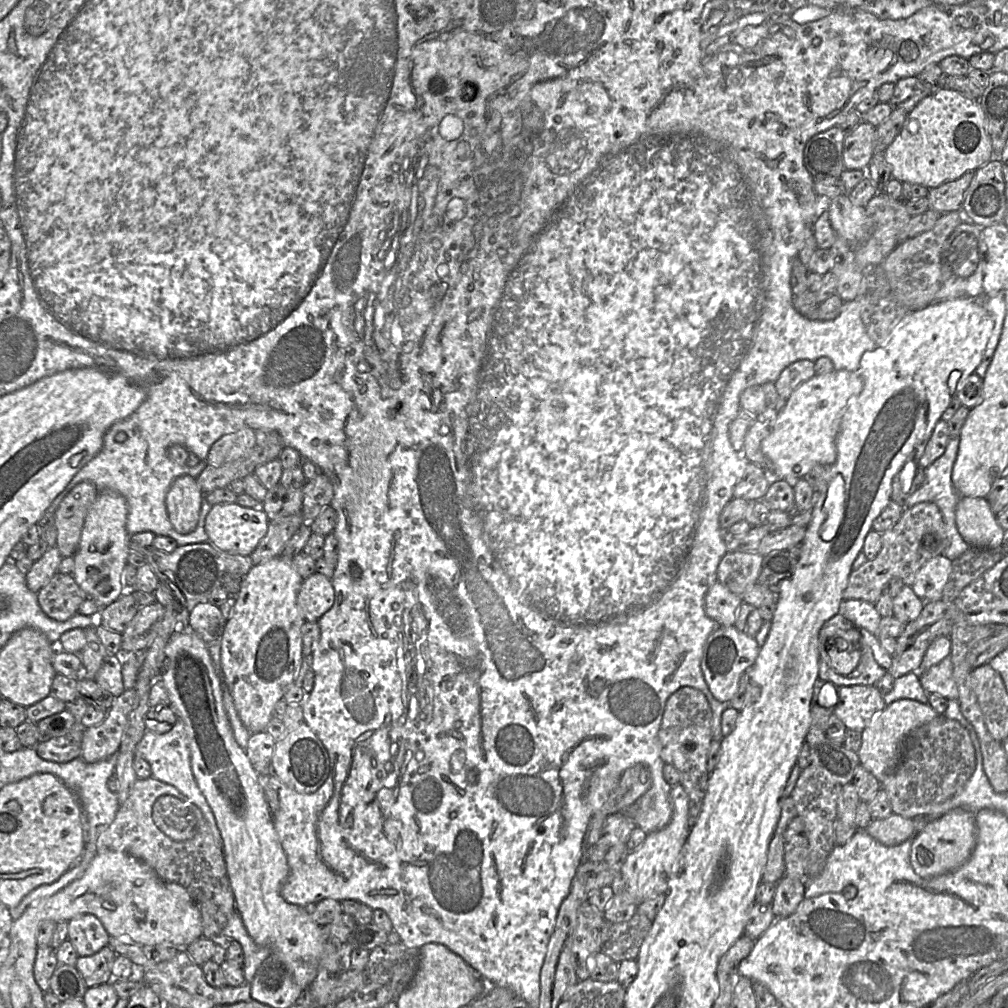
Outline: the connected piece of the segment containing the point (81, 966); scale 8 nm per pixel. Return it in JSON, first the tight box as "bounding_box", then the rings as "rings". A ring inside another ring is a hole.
{"bounding_box":[75,945,117,987],"rings":[[[106,945],[88,956],[78,956],[75,968],[81,974],[87,987],[109,982],[112,979],[111,968],[117,954]]]}

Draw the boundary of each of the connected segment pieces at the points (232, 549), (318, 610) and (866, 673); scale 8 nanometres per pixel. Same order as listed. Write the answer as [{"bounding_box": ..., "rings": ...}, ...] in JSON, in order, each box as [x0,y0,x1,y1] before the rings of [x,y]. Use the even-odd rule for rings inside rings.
[{"bounding_box":[205,503,270,556],"rings":[[[236,503],[212,506],[205,520],[208,541],[217,549],[233,554],[250,556],[268,532],[270,521],[262,508],[246,508]]]},{"bounding_box":[297,574,335,623],"rings":[[[314,574],[305,579],[299,590],[297,604],[306,623],[317,623],[333,607],[335,590],[327,577]]]},{"bounding_box":[819,614,893,687],"rings":[[[837,614],[829,619],[819,634],[819,678],[836,687],[875,685],[890,672],[893,657],[881,646],[878,638]]]}]

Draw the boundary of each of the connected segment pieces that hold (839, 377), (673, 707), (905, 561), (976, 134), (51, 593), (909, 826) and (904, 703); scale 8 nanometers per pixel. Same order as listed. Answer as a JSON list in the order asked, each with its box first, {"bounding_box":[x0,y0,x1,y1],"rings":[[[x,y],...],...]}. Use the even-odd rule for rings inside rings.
[{"bounding_box":[762,370,863,483],"rings":[[[835,370],[825,375],[815,375],[803,383],[787,399],[768,436],[762,442],[762,450],[770,464],[771,478],[783,478],[795,483],[817,464],[829,466],[837,457],[837,437],[841,417],[850,400],[863,389],[860,372]]]},{"bounding_box":[658,687,713,824],"rings":[[[682,687],[667,700],[658,737],[662,760],[673,765],[689,797],[689,824],[696,823],[704,802],[711,772],[707,769],[708,753],[713,741],[712,710],[705,694],[693,687]]]},{"bounding_box":[843,502,947,604],"rings":[[[931,502],[915,504],[906,508],[899,521],[881,534],[881,540],[882,547],[877,556],[851,571],[843,599],[861,599],[874,604],[883,587],[895,577],[901,579],[904,585],[911,586],[917,570],[931,558],[942,554],[947,546],[942,513]]]},{"bounding_box":[884,88,992,189],"rings":[[[945,88],[927,95],[908,114],[901,132],[885,150],[884,157],[892,179],[928,189],[954,181],[965,173],[975,172],[992,158],[991,139],[979,100]]]},{"bounding_box":[37,573,86,622],"rings":[[[60,573],[54,575],[37,593],[37,599],[41,610],[46,616],[58,622],[67,621],[79,613],[79,608],[86,598],[86,594],[71,575]]]},{"bounding_box":[865,813,918,846],"rings":[[[891,813],[884,819],[873,819],[865,828],[867,833],[886,846],[897,846],[912,839],[918,828],[916,819]]]},{"bounding_box":[857,699,939,783],"rings":[[[899,699],[887,705],[862,731],[857,755],[860,765],[871,772],[881,783],[897,768],[906,737],[921,725],[939,715],[928,703],[912,699]]]}]

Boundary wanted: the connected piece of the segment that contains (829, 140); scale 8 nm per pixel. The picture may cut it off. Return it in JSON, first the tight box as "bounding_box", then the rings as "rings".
{"bounding_box":[804,126,845,182],"rings":[[[838,126],[813,136],[804,150],[804,166],[814,182],[840,179],[844,167],[843,142],[845,135]]]}

